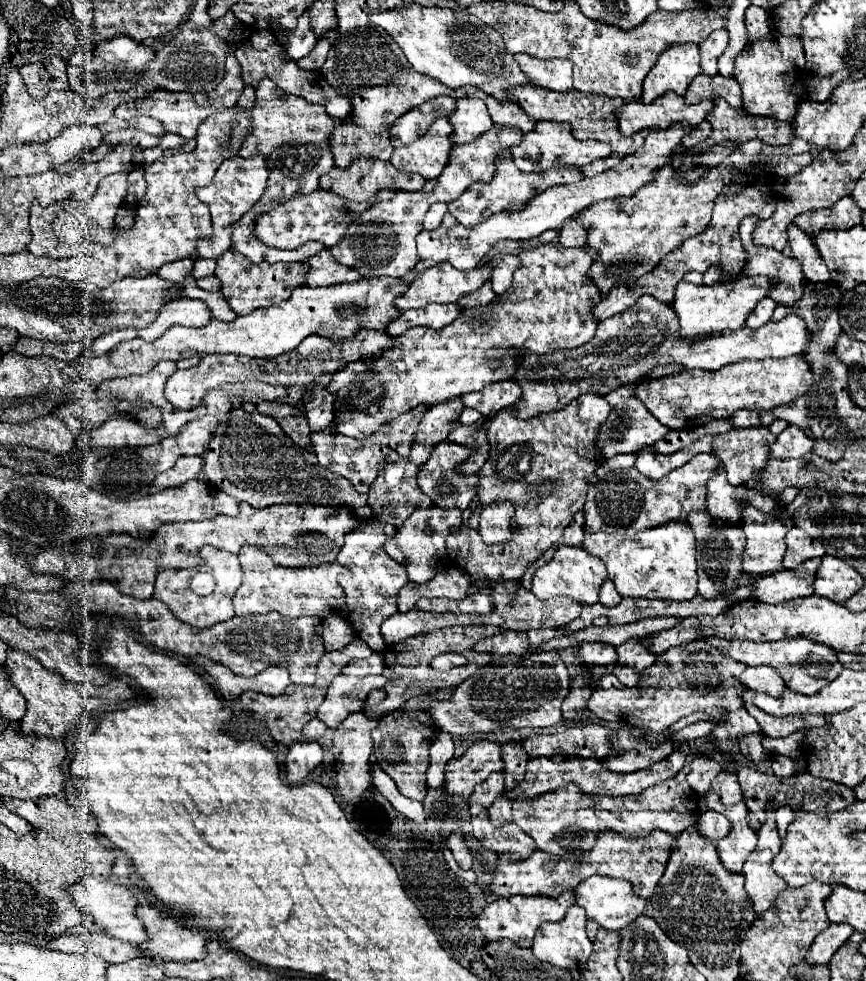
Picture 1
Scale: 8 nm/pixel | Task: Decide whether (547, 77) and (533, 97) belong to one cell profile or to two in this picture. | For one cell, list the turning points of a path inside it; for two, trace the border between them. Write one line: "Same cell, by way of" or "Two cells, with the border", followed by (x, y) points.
Two cells, with the border (531, 84), (539, 88), (544, 88), (547, 90), (557, 92), (568, 92), (571, 91), (573, 88)

